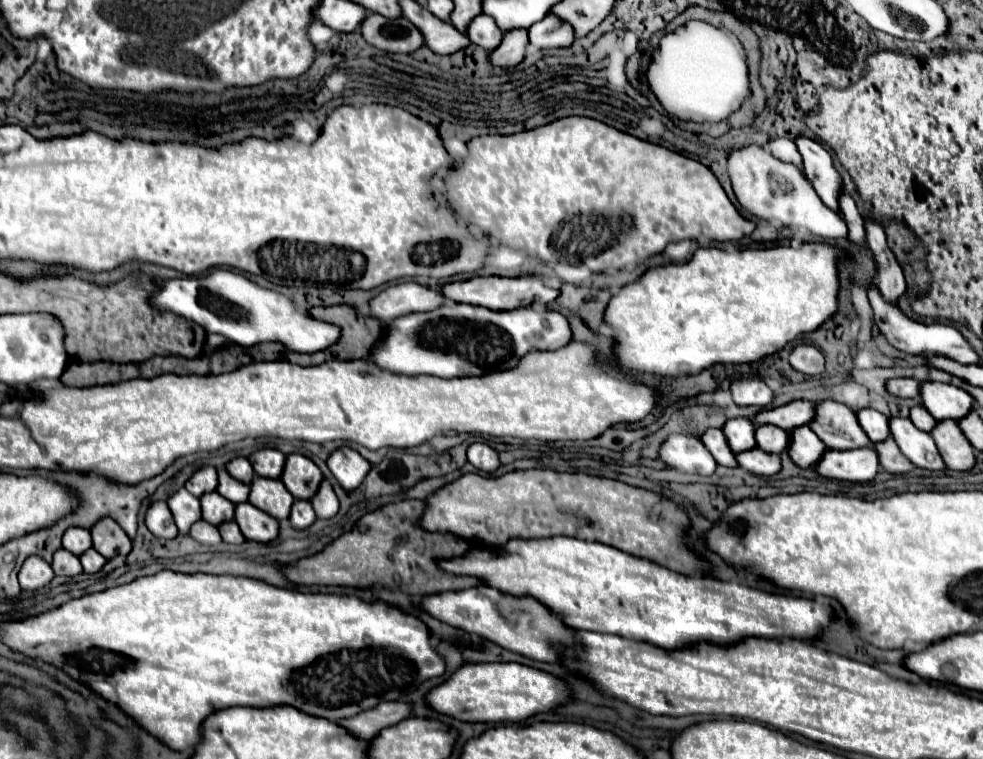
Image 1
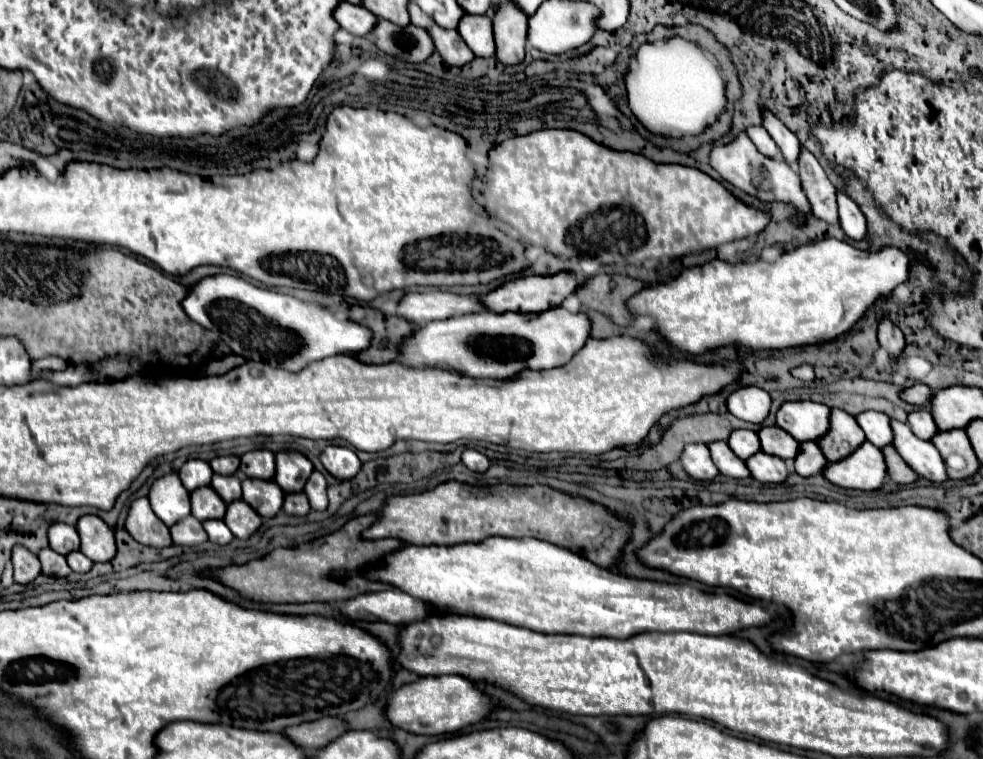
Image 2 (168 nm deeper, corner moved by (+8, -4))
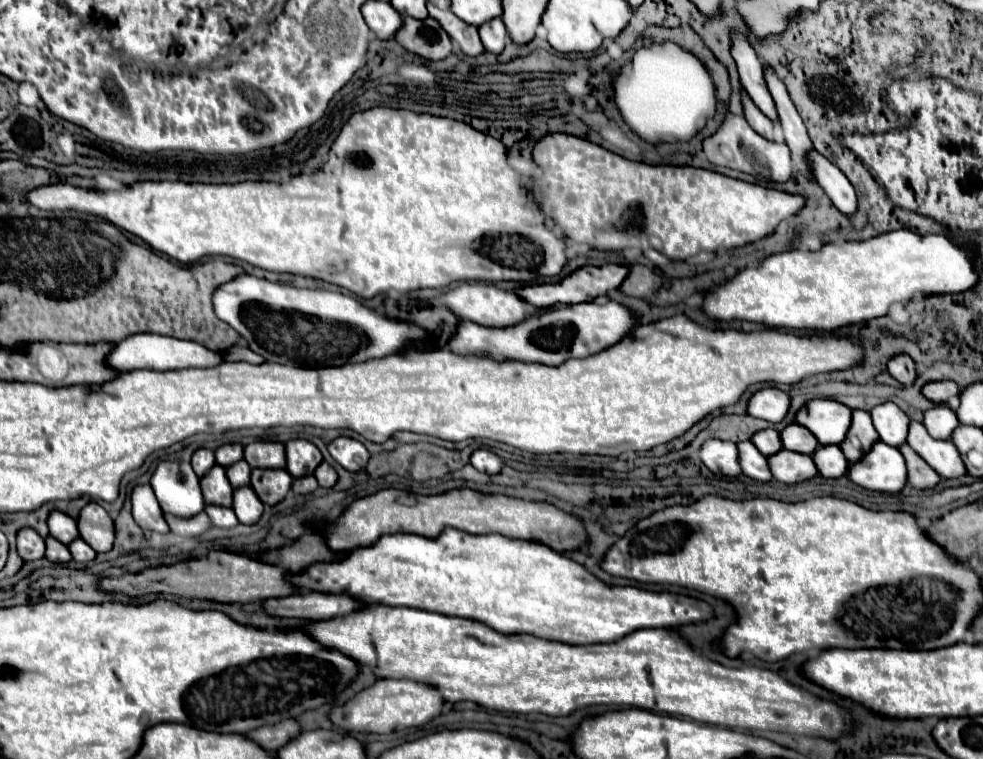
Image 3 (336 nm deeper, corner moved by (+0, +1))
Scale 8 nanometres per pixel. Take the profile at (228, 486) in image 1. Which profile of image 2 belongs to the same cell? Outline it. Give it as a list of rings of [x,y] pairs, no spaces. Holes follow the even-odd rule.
[[[214,474],[210,486],[220,494],[220,498],[228,504],[232,500],[242,498],[242,488],[240,488],[240,476],[238,474],[230,474],[230,476],[222,476],[222,474]]]

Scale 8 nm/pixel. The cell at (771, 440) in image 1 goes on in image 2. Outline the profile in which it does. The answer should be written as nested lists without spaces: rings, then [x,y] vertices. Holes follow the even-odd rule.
[[[770,426],[770,428],[762,428],[758,432],[758,436],[762,442],[762,450],[766,454],[774,454],[774,456],[780,456],[784,460],[796,458],[800,442],[794,436],[786,434],[786,430],[782,430],[778,426]]]

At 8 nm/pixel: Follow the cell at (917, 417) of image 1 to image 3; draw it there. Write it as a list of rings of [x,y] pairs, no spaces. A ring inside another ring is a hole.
[[[934,405],[924,411],[924,427],[934,439],[950,439],[952,431],[960,425],[956,413],[948,405]]]

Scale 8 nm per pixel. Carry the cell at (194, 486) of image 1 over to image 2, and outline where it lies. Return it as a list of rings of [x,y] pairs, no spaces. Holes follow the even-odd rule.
[[[188,460],[188,462],[184,462],[184,466],[178,470],[178,474],[180,474],[182,484],[186,486],[186,490],[192,492],[192,490],[196,490],[196,488],[208,486],[214,472],[210,470],[210,464],[204,462],[204,460]]]

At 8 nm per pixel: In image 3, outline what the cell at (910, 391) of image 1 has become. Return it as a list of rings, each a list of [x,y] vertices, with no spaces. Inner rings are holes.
[[[936,381],[922,387],[922,395],[932,403],[946,403],[952,395],[958,395],[958,391],[958,385],[954,385],[952,381]]]

